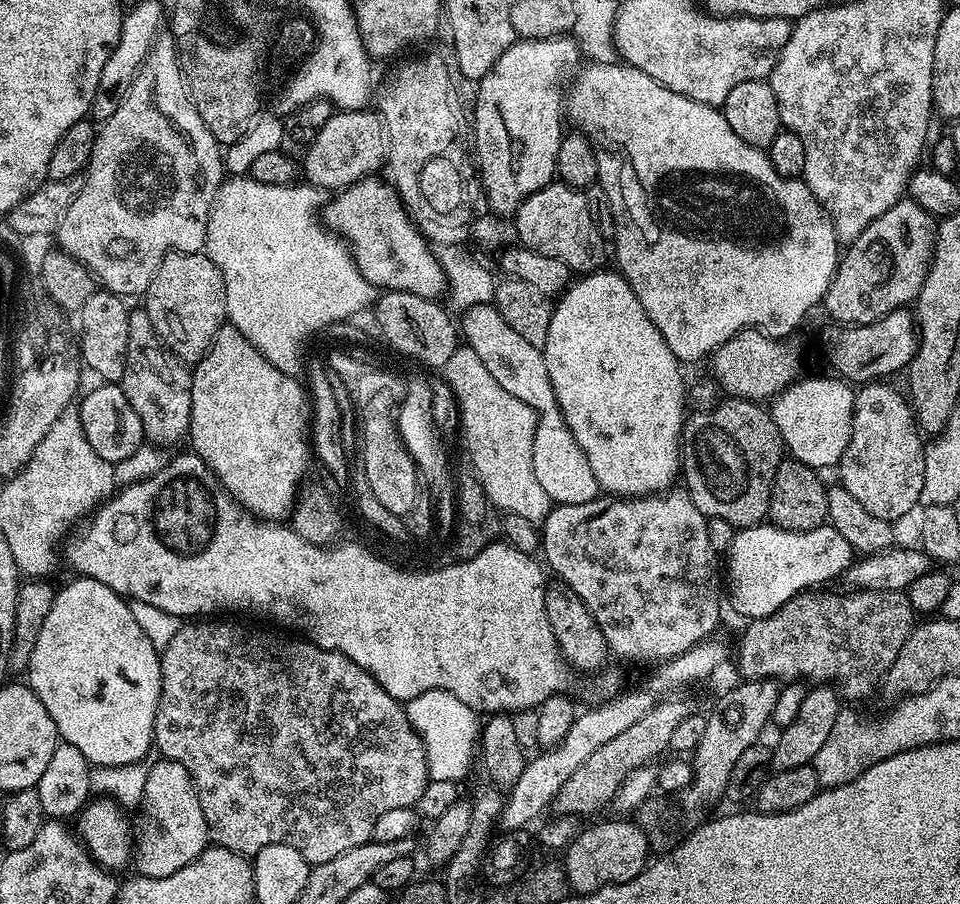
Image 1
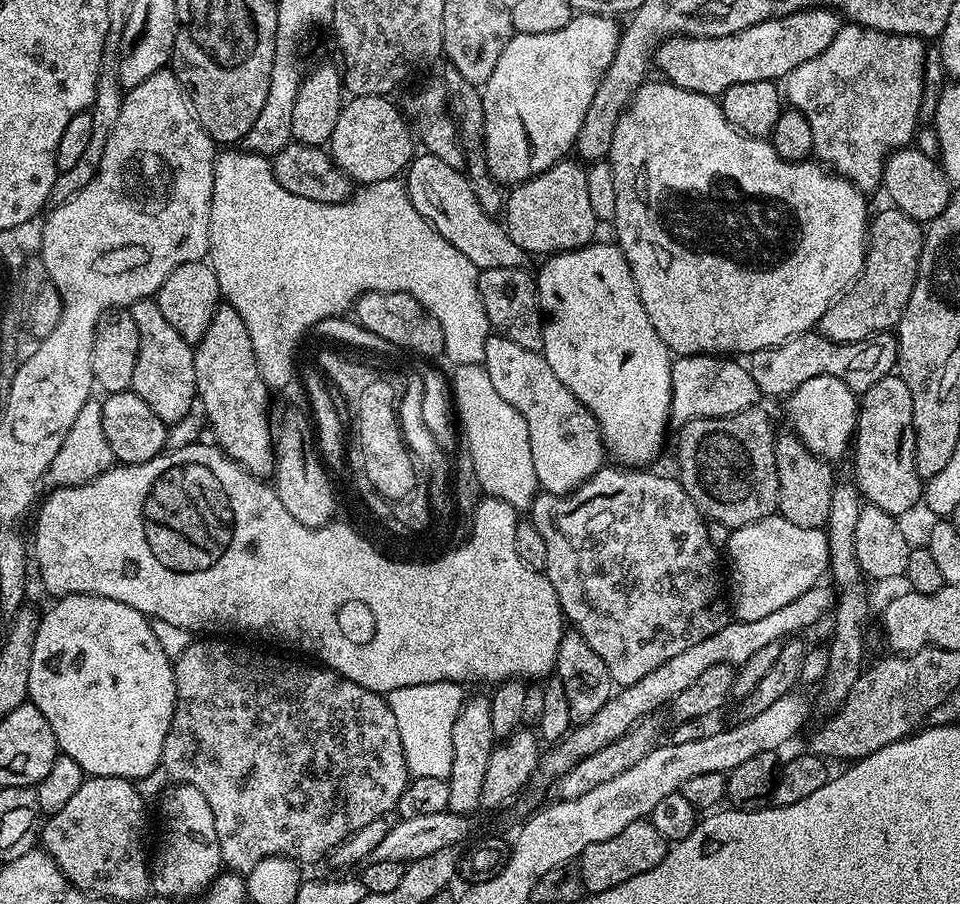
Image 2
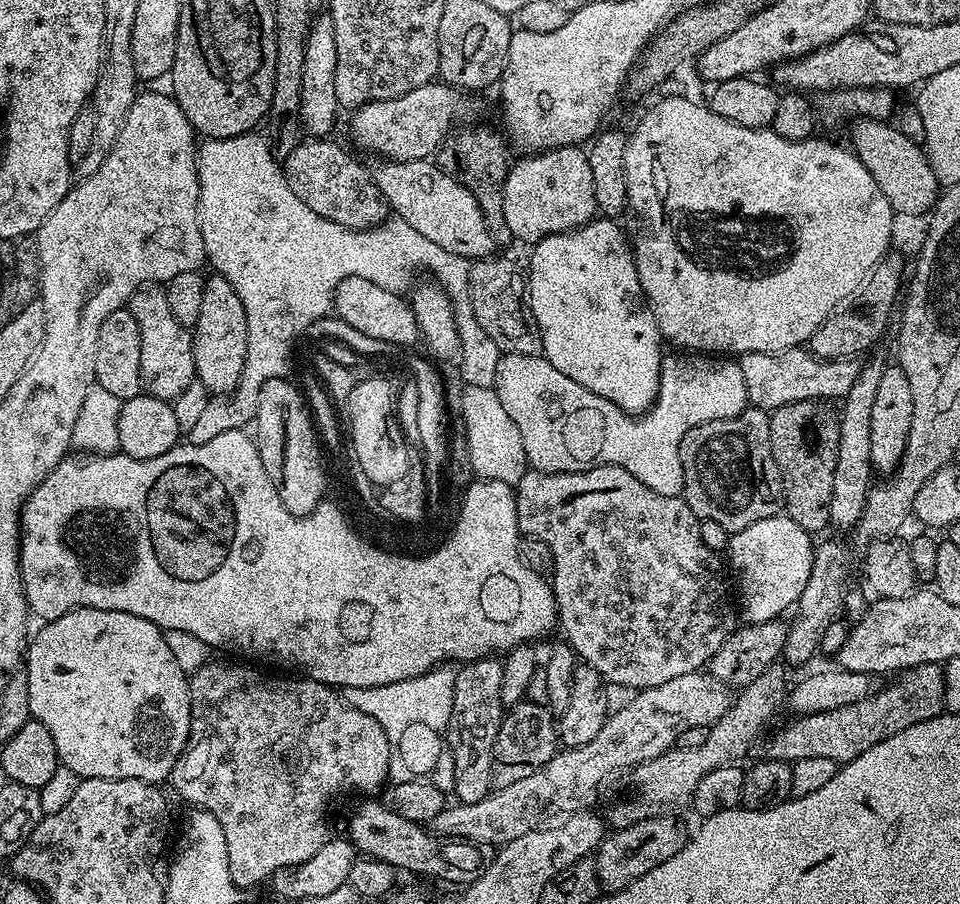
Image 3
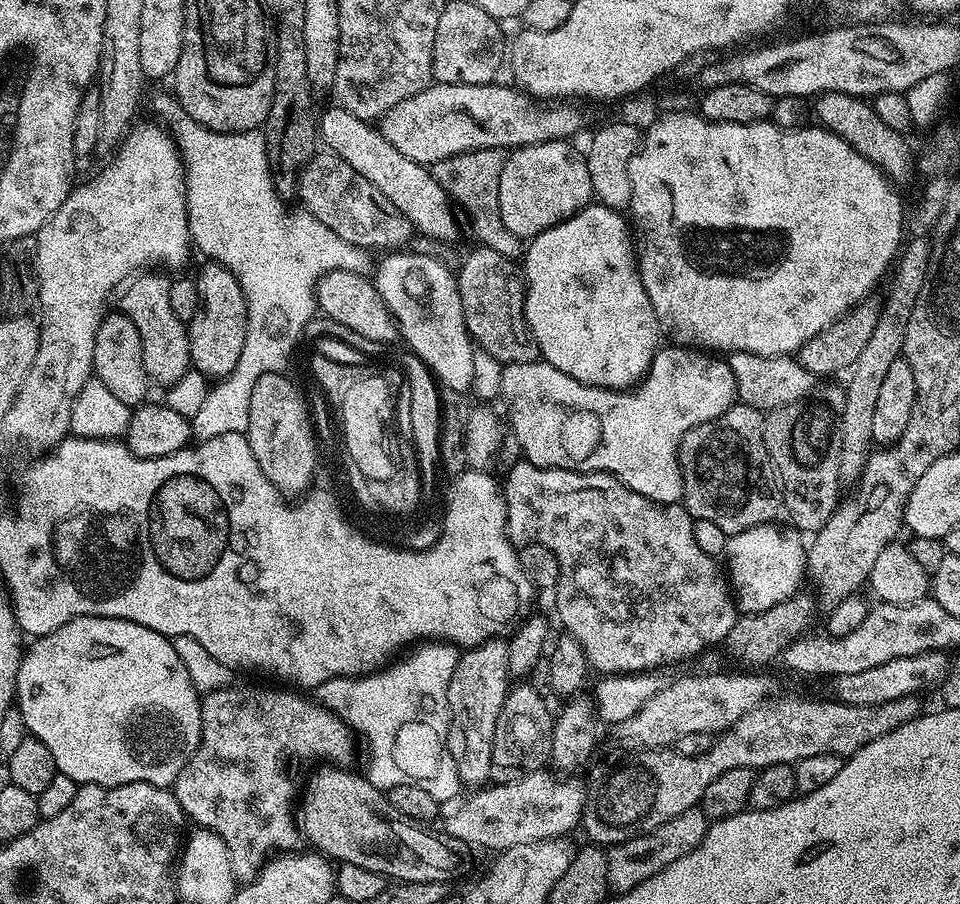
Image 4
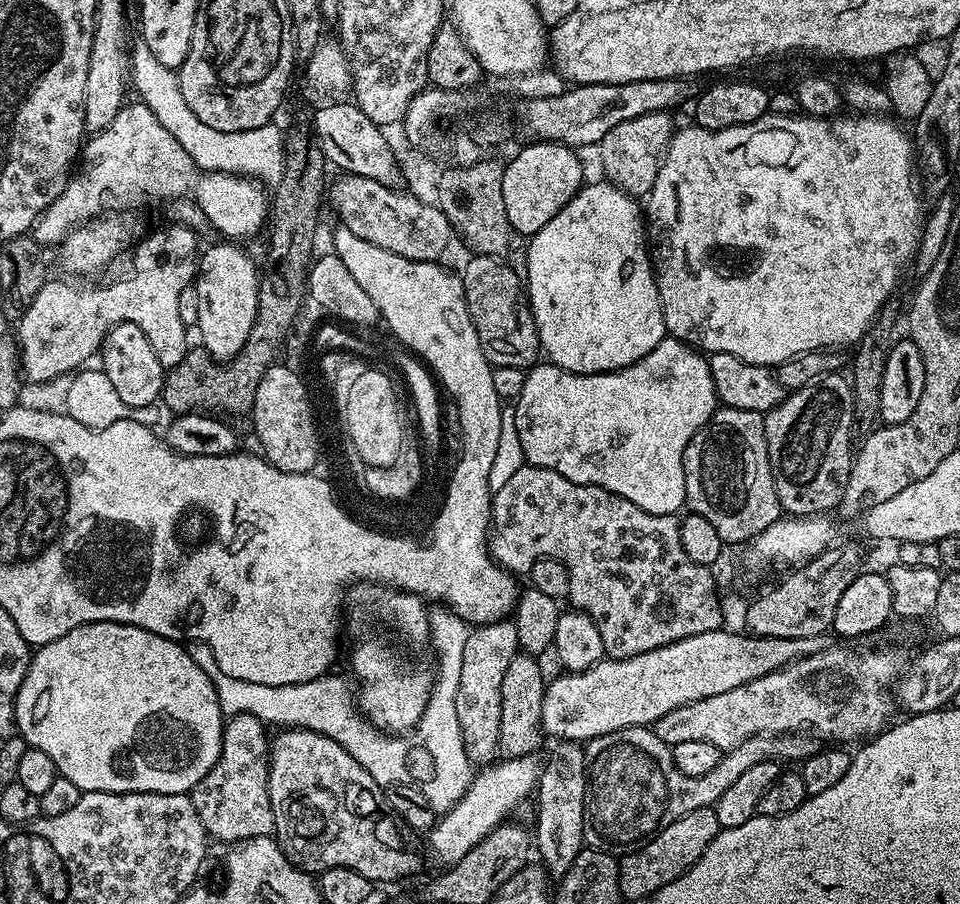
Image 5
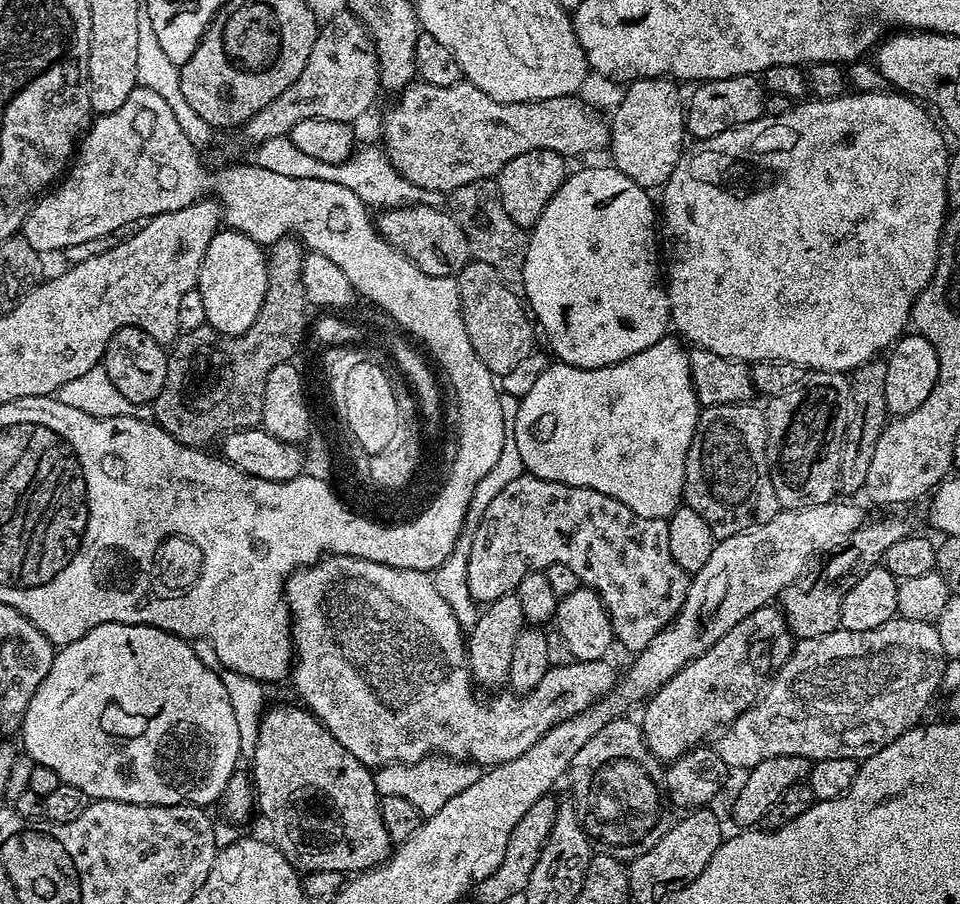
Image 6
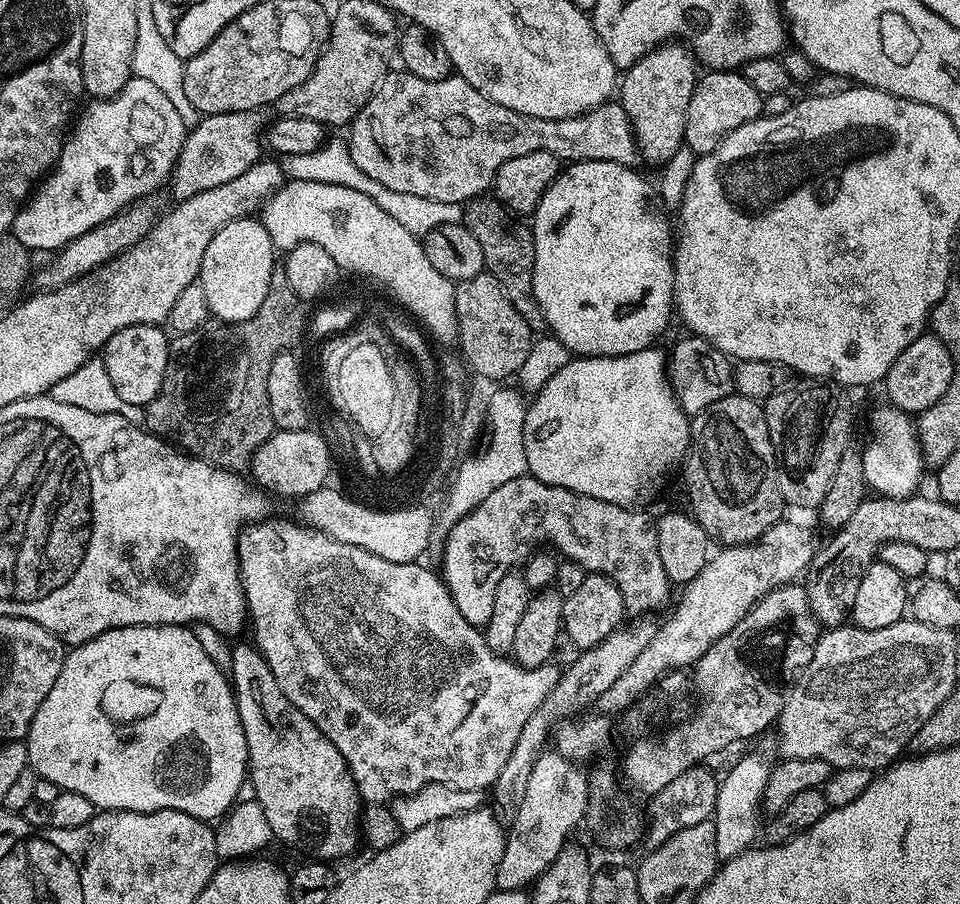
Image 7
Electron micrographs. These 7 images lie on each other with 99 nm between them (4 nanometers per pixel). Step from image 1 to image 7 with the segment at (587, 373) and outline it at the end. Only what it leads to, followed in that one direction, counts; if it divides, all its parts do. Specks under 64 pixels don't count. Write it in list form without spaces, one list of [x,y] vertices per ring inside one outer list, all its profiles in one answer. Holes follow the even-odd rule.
[[[584,160],[569,163],[556,176],[556,181],[542,194],[534,215],[531,217],[532,247],[536,253],[532,285],[534,298],[542,310],[548,323],[548,332],[554,335],[568,347],[569,353],[581,356],[621,356],[634,354],[643,348],[653,347],[656,339],[668,328],[668,319],[674,316],[674,270],[672,258],[674,255],[674,228],[668,225],[669,213],[661,203],[657,189],[644,176],[636,173],[635,167],[618,162],[605,160]]]

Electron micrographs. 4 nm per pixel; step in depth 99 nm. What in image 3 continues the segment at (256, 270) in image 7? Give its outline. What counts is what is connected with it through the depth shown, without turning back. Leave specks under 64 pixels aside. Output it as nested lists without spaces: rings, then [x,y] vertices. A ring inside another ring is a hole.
[[[209,275],[202,290],[202,310],[192,332],[196,379],[207,386],[209,393],[231,394],[236,391],[248,349],[248,334],[242,298],[238,298],[234,286],[230,286],[224,276]]]

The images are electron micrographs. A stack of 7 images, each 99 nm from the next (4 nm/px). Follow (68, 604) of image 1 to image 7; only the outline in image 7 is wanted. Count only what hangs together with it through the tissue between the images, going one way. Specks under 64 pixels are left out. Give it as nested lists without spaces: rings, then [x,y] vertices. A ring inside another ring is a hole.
[[[143,624],[115,628],[98,634],[85,644],[75,645],[64,657],[58,682],[54,682],[50,694],[46,694],[42,706],[38,706],[38,714],[34,714],[26,743],[31,771],[39,779],[54,782],[54,786],[58,786],[62,792],[82,794],[82,798],[87,798],[95,808],[105,812],[157,812],[173,808],[199,820],[216,822],[237,803],[240,787],[243,784],[245,787],[248,774],[246,734],[238,718],[238,706],[236,697],[232,695],[229,677],[225,669],[218,667],[206,654],[206,650],[202,650],[202,645],[198,638],[194,638],[191,627],[179,624]]]

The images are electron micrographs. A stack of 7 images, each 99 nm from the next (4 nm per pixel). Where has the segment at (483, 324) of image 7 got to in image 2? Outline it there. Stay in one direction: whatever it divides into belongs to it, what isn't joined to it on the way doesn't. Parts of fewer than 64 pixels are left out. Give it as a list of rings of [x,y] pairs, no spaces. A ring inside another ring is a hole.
[[[524,268],[483,269],[478,278],[478,294],[482,298],[482,306],[484,307],[484,313],[488,316],[489,325],[491,325],[499,335],[510,338],[510,342],[514,342],[526,350],[543,353],[545,317],[542,315],[540,298],[536,295],[536,281],[531,271],[528,273],[528,270]]]

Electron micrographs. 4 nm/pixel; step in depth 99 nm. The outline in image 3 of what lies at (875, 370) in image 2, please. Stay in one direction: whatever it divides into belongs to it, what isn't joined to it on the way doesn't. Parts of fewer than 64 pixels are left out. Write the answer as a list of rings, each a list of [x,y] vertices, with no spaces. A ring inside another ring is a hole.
[[[807,347],[787,348],[781,352],[746,352],[739,357],[740,369],[742,370],[742,382],[746,382],[746,394],[749,405],[753,408],[761,408],[763,412],[772,413],[774,409],[781,408],[794,402],[814,400],[828,402],[831,396],[842,398],[854,386],[854,378],[858,378],[862,364],[859,359],[847,360],[821,360]]]

